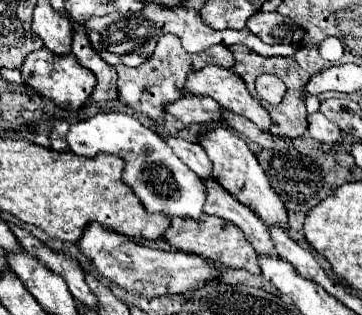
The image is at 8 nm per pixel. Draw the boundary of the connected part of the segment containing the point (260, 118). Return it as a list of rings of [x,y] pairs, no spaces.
[[[217,65],[203,67],[201,71],[189,75],[189,79],[185,81],[185,89],[195,95],[213,97],[217,103],[221,103],[223,109],[247,117],[263,131],[269,131],[271,127],[269,111],[251,97],[245,81],[231,69],[223,69]]]

